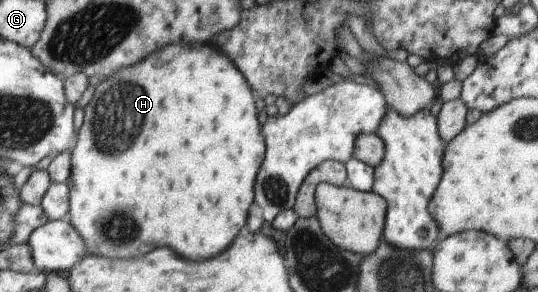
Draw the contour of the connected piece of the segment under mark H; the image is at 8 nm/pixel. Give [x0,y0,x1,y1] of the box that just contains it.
[68,43,265,261]

